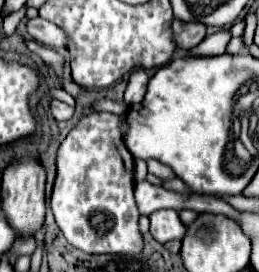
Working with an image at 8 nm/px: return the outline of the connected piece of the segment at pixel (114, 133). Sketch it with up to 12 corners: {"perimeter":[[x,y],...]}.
{"perimeter":[[120,116],[78,122],[52,212],[86,254],[138,254],[134,158]]}

